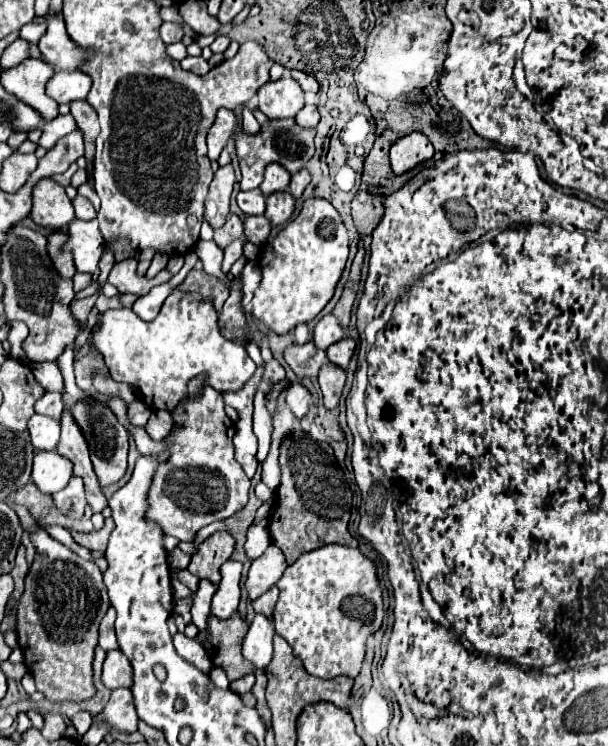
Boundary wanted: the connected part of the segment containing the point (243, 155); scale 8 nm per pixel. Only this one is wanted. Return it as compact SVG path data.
M284 118L284 120L270 120L266 124L260 126L260 132L258 134L248 134L244 130L236 132L234 140L236 140L236 156L240 160L240 172L242 172L242 178L238 182L240 190L254 190L260 186L260 180L262 180L262 174L264 174L264 168L272 162L278 162L280 160L280 152L278 148L286 148L286 164L290 164L290 150L288 148L296 148L296 170L302 170L306 166L306 162L314 156L314 134L316 130L314 128L302 128L296 124L294 118Z

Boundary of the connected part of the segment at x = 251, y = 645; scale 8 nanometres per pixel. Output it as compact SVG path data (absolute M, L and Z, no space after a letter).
M256 614L246 634L242 654L260 670L264 670L272 660L272 636L274 628L270 618L264 614Z

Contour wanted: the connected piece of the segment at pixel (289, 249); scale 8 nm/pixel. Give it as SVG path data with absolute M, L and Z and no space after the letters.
M308 198L298 218L294 218L262 252L260 262L262 282L252 298L252 314L260 318L276 334L286 334L298 324L314 320L318 312L330 302L334 288L344 272L346 260L348 260L348 232L340 220L340 214L332 204L328 204L328 200Z

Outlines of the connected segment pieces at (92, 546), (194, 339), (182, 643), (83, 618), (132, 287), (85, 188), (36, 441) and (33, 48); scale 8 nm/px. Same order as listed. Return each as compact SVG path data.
M106 518L106 524L104 524L102 530L92 530L92 532L70 530L70 534L72 534L72 538L74 538L76 544L80 544L80 546L84 546L88 550L100 550L100 552L104 552L112 528L114 528L114 520Z
M174 290L152 322L144 322L130 308L108 310L100 316L100 322L102 326L94 334L94 346L102 352L104 362L110 370L110 378L134 386L140 394L140 400L152 410L162 410L164 406L166 412L174 412L184 400L188 400L188 382L200 374L208 374L206 382L214 390L234 392L242 388L242 384L248 382L252 372L256 370L256 364L252 362L242 344L230 344L230 340L224 340L224 336L220 336L218 312L214 310L212 300L202 298L198 292Z
M178 632L178 634L174 634L174 648L182 658L186 658L192 664L196 664L204 672L210 672L212 662L208 660L208 656L204 656L204 646L200 642L190 640L186 634Z
M10 498L4 500L20 518L26 532L30 532L30 540L34 544L36 556L30 566L30 572L26 576L26 588L24 594L18 600L18 632L20 632L20 648L26 658L26 668L32 672L36 690L44 694L50 702L82 702L96 694L94 680L92 680L92 658L94 648L98 646L98 626L110 608L108 590L102 582L102 572L94 562L82 560L78 554L68 550L64 544L50 538L32 518L28 508L12 502Z
M128 258L128 260L122 260L118 264L114 264L110 276L108 276L108 282L112 286L118 288L120 294L136 294L136 296L142 296L146 294L152 286L158 286L158 284L164 284L172 278L172 274L164 268L160 274L156 274L156 278L148 280L146 276L136 276L136 264L138 260L136 258Z
M86 182L86 184L82 184L80 188L78 188L78 194L82 194L82 196L86 196L92 204L94 204L94 208L98 212L100 208L100 198L96 196L96 192L94 192L94 188L92 188L92 182Z
M34 414L28 420L28 430L36 450L56 450L58 438L60 438L60 420Z
M26 24L20 30L20 38L30 44L28 58L42 58L40 50L38 50L38 40L44 36L44 32L46 32L46 24Z

